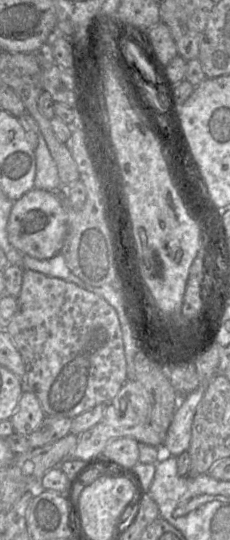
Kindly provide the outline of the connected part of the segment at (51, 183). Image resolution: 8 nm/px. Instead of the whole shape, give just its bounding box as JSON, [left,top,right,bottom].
[34,132,62,192]

